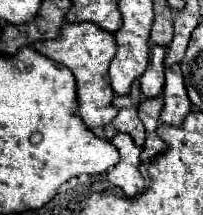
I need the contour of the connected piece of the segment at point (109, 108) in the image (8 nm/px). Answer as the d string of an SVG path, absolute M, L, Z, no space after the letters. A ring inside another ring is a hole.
M66 22L60 28L58 38L34 42L32 48L36 48L40 54L44 54L50 60L64 64L72 70L72 74L76 76L76 86L78 86L78 112L88 128L106 126L108 122L112 122L116 118L118 110L112 106L114 90L112 90L110 78L108 78L108 66L116 54L116 40L110 32L98 28L96 24L90 24L90 22L78 22L78 24Z

